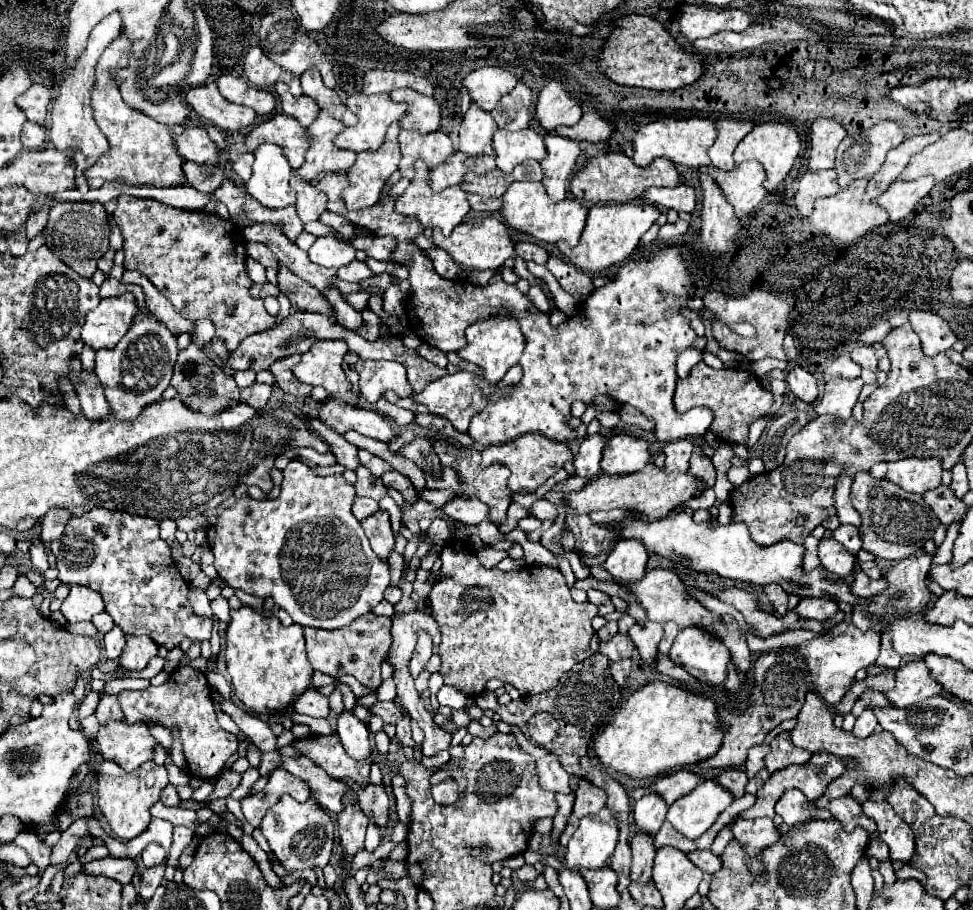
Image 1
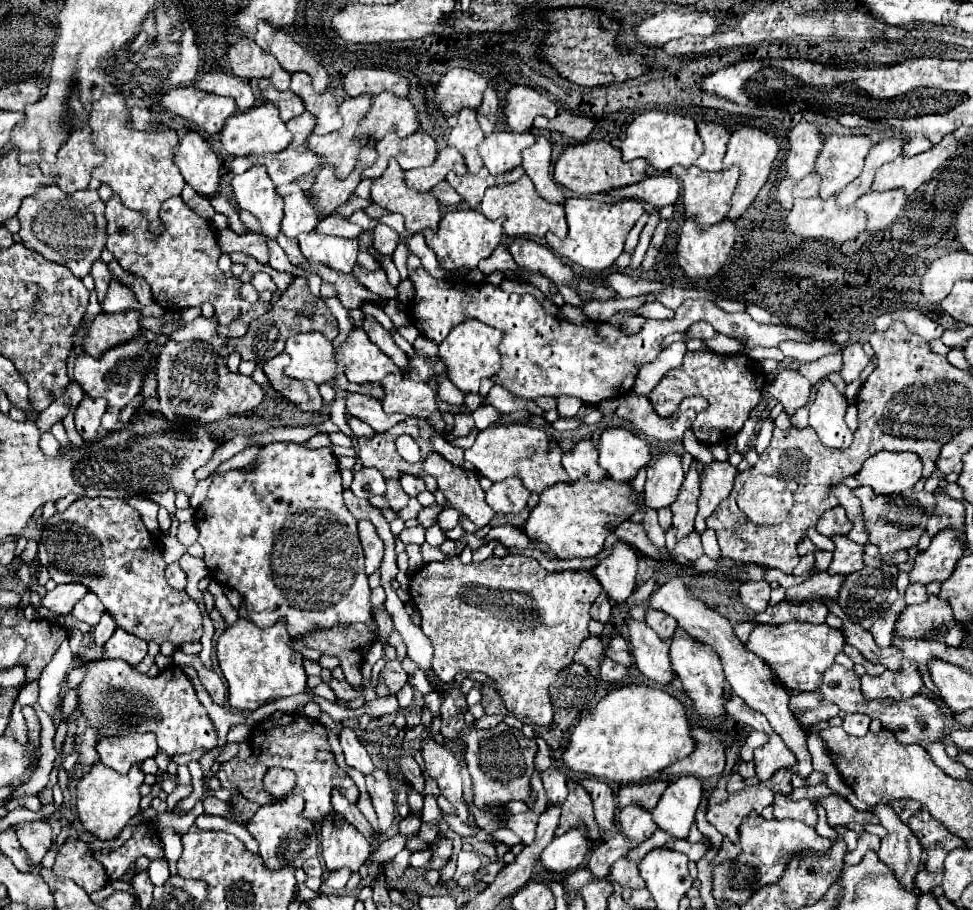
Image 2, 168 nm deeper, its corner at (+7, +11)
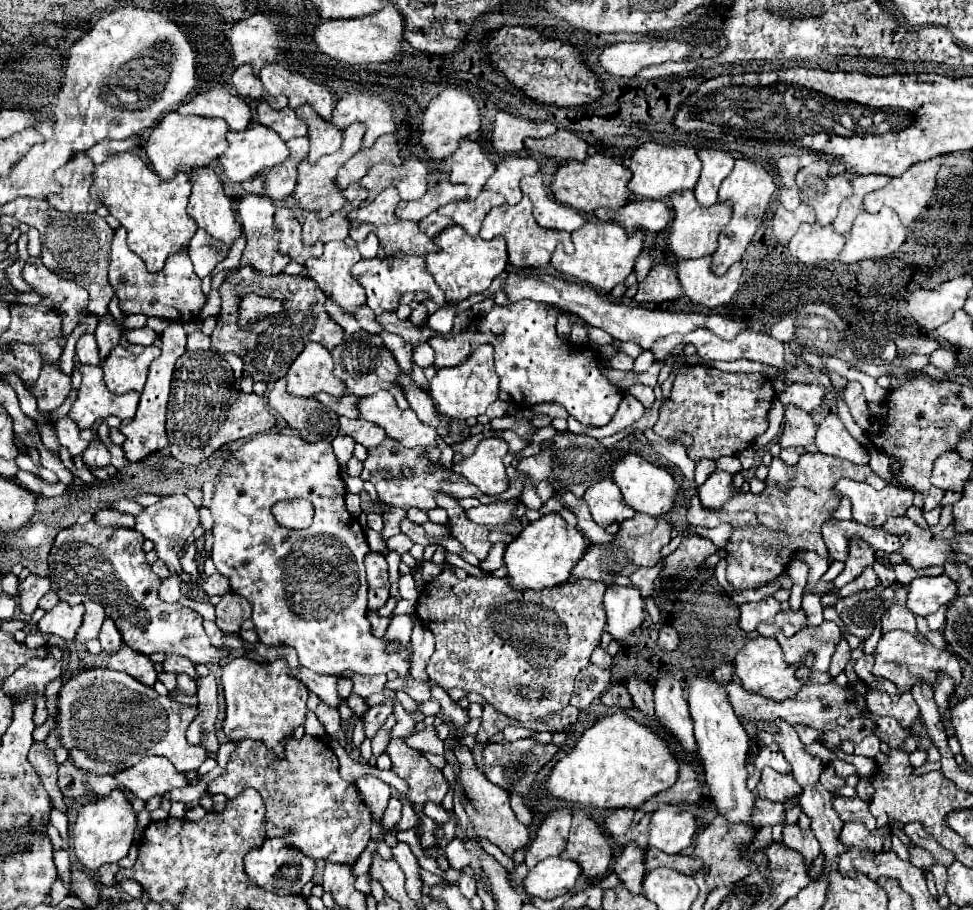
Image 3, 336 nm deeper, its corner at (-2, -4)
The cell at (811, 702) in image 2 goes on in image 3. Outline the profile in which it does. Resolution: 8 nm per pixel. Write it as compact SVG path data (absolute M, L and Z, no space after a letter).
M796 725L796 733L800 737L800 741L804 745L812 745L812 743L820 743L820 735L822 731L816 731L812 727L806 727L806 725Z

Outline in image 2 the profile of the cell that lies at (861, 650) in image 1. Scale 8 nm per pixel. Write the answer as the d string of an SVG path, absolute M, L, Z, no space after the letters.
M789 622L783 626L769 626L769 624L755 624L745 648L753 650L761 656L771 670L779 676L781 684L789 690L815 690L821 684L823 672L833 664L835 654L843 650L845 638L841 630L829 628L827 624L807 624L807 622Z

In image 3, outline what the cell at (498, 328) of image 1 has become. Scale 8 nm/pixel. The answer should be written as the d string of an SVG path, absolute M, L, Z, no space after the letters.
M480 345L462 365L438 369L430 381L430 397L434 399L438 413L454 419L468 419L486 413L486 407L498 399L498 375L494 371L494 349Z

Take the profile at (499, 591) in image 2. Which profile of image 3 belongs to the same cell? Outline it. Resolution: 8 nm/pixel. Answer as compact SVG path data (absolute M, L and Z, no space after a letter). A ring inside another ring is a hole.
M444 571L436 579L426 583L416 603L416 617L436 637L436 651L426 667L430 679L444 689L460 687L466 693L470 691L480 693L500 713L520 723L546 721L552 713L564 709L570 703L576 675L590 665L590 655L594 647L600 643L600 635L606 625L604 603L602 603L606 585L580 579L574 585L564 583L550 589L532 591L532 589L514 589L510 585L510 579L506 577L502 581L502 595L494 593L494 605L480 607L478 603L482 601L482 597L478 597L476 591L466 591L464 581L456 577L448 579L442 575L454 575L454 573ZM522 687L530 687L542 693L542 697L526 699L524 695L520 695Z

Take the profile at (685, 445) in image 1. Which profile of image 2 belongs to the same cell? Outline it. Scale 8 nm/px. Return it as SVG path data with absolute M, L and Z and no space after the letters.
M665 454L659 460L653 460L647 468L643 504L653 510L669 508L675 502L683 478L685 472L681 468L681 456Z

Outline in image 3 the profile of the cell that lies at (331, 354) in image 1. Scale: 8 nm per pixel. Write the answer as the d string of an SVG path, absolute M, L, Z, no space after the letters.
M308 343L288 369L288 393L296 397L314 397L316 393L326 391L334 397L342 397L346 385L334 377L332 371L334 361L330 351L318 343Z

